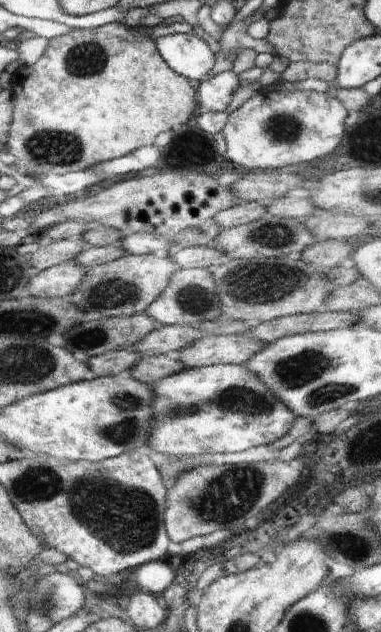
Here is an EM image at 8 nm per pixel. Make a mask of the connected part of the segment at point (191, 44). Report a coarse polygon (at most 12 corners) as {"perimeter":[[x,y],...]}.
{"perimeter":[[197,35],[155,37],[163,60],[199,82],[213,68],[214,54]]}

